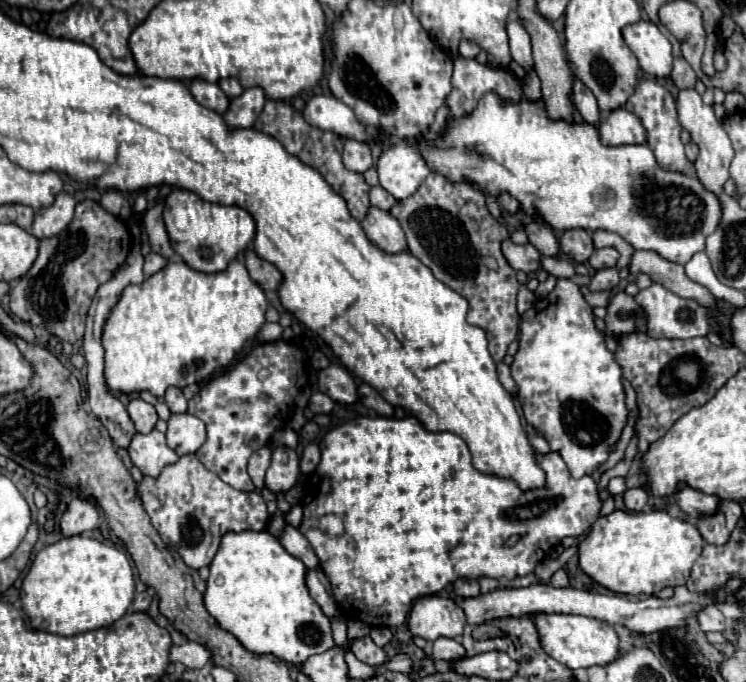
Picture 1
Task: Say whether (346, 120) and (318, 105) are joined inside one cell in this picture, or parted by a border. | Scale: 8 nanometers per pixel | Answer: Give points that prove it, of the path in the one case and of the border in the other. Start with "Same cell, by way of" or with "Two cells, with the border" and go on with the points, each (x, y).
Same cell, by way of (328, 111)

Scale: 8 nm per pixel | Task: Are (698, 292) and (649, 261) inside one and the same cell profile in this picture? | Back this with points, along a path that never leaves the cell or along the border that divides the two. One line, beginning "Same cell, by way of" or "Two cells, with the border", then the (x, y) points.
Same cell, by way of (674, 278)

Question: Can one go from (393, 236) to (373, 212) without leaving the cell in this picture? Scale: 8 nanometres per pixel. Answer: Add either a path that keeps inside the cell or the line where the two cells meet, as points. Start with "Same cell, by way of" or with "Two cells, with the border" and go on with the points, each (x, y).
Same cell, by way of (387, 222)

